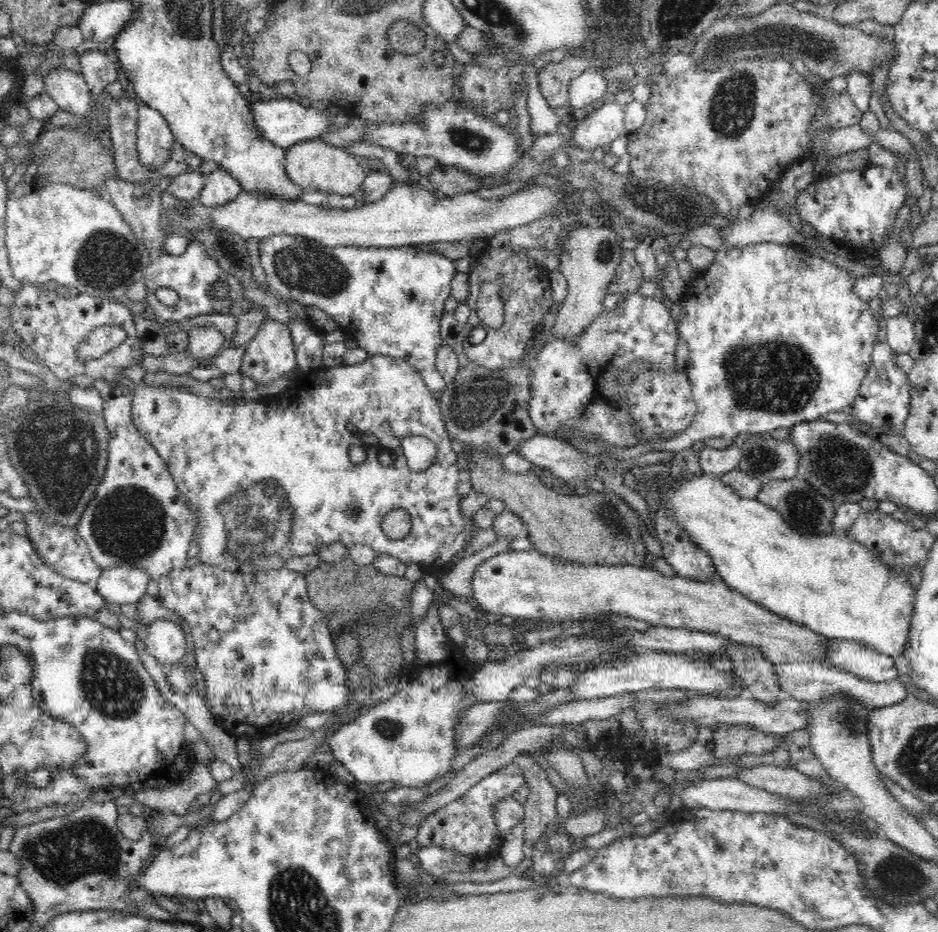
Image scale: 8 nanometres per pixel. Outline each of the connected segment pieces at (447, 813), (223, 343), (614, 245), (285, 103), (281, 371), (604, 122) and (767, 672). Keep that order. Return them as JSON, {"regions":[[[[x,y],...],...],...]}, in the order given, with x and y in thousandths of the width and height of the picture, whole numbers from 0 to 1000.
{"regions":[[[[546,818],[527,827],[526,830],[512,837],[505,844],[501,844],[493,855],[457,873],[448,884],[439,907],[441,909],[471,909],[490,917],[520,922],[533,918],[535,899],[530,887],[526,871],[531,859],[543,854],[560,841],[560,829],[550,818]]],[[[228,349],[206,352],[200,356],[200,365],[198,379],[203,379],[209,385],[230,381],[242,371],[242,365],[237,355]]],[[[644,242],[614,245],[603,251],[596,270],[596,290],[603,297],[606,318],[596,332],[591,350],[586,352],[585,359],[590,364],[613,366],[629,350],[633,340],[642,337],[644,320],[649,314],[650,304],[665,270],[663,258],[656,247]]],[[[307,105],[280,106],[269,109],[267,115],[269,115],[271,132],[273,132],[271,136],[275,138],[275,143],[302,160],[322,151],[337,149],[339,146],[352,142],[352,137],[354,137],[354,124],[350,123],[346,115],[336,118],[333,113],[322,114],[321,111],[318,111],[318,107]]],[[[286,341],[275,353],[271,363],[262,369],[262,378],[260,378],[255,399],[258,403],[269,406],[274,414],[276,411],[288,412],[297,403],[306,403],[316,393],[314,371],[308,349]]],[[[657,108],[638,111],[632,120],[617,130],[611,139],[610,151],[618,160],[632,163],[635,159],[648,160],[649,156],[668,142],[664,114]]],[[[780,690],[773,698],[778,703],[780,721],[797,735],[791,747],[827,758],[835,747],[824,721],[825,715],[813,701],[807,694],[788,693],[788,690]]]]}

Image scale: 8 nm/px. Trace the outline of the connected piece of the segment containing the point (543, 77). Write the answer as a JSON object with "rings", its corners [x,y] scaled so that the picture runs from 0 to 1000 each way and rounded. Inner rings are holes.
{"rings":[[[607,57],[595,68],[582,70],[575,75],[572,90],[577,94],[577,100],[582,106],[582,109],[586,113],[586,116],[598,115],[607,112],[607,90],[614,84],[619,77],[627,75],[627,64],[623,64],[620,61],[611,60]]]}

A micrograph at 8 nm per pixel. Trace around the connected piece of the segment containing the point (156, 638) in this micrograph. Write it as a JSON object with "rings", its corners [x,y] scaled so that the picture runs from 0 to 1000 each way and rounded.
{"rings":[[[166,664],[157,671],[155,693],[161,704],[179,717],[197,707],[198,680],[183,665]]]}

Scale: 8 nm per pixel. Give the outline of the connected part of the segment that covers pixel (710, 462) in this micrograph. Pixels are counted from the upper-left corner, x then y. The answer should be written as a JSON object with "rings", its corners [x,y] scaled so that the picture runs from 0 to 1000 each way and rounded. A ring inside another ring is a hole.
{"rings":[[[789,474],[773,483],[746,479],[745,497],[747,504],[753,509],[759,506],[770,511],[773,506],[778,506],[787,501],[789,494],[791,494]]]}

